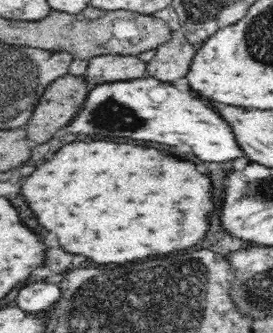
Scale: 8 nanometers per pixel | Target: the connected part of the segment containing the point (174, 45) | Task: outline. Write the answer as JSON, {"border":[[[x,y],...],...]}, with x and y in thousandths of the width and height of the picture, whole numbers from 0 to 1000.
{"border":[[[623,93],[623,123],[593,123],[579,159],[538,189],[538,225],[593,243],[645,243],[689,219],[703,171],[718,159],[711,135],[681,117],[667,93]]]}

